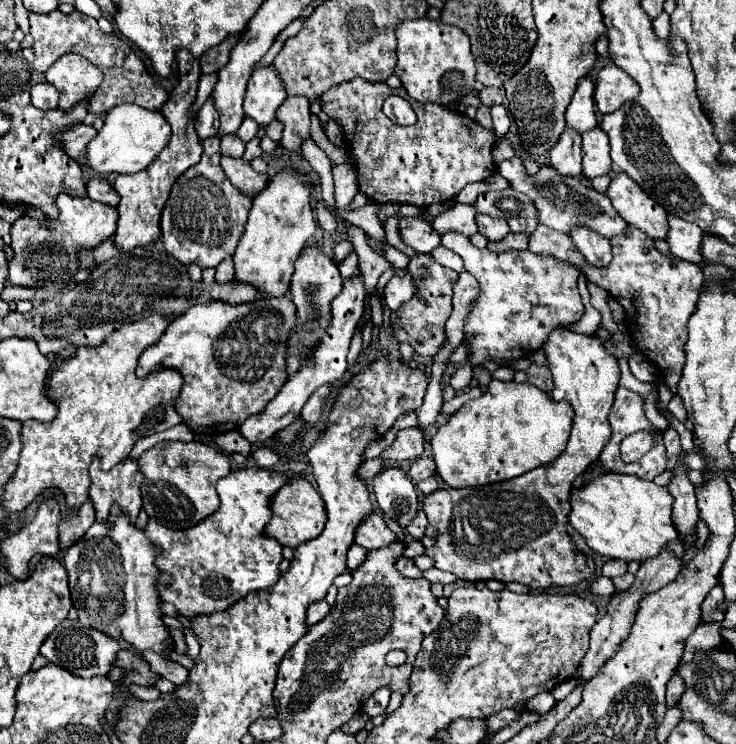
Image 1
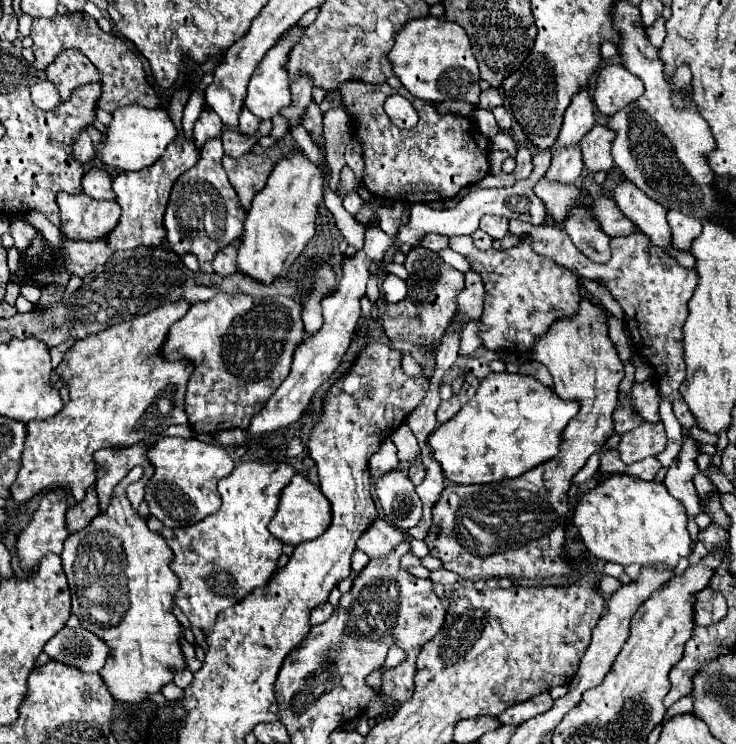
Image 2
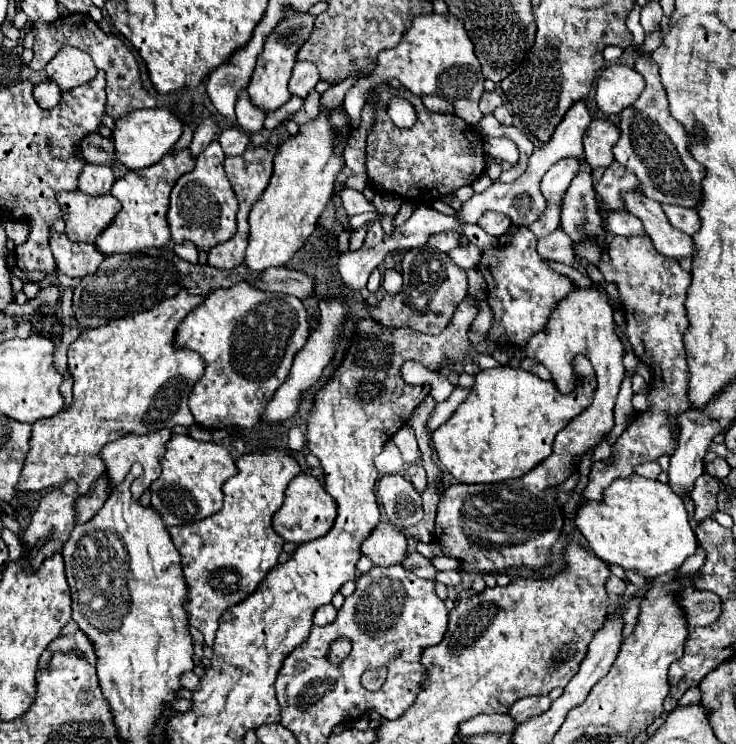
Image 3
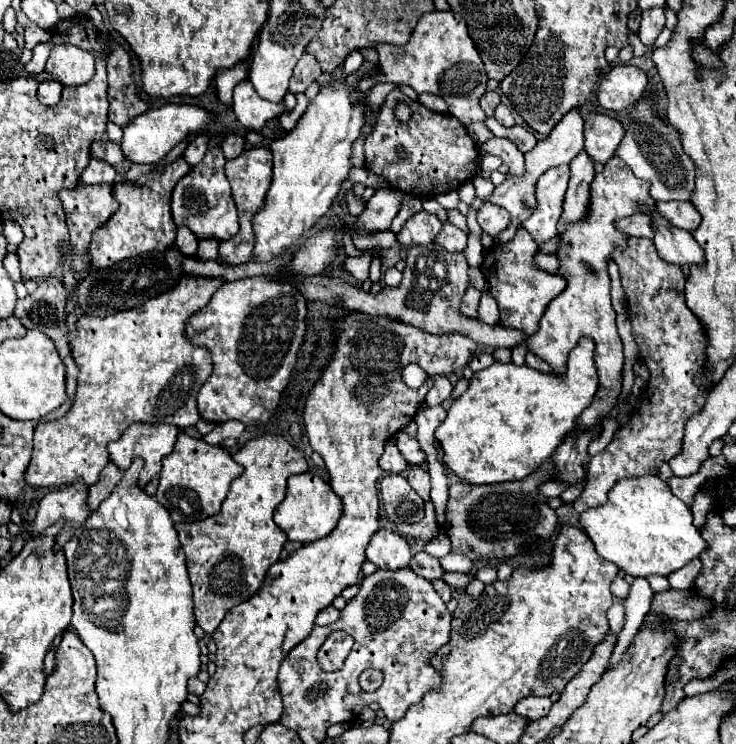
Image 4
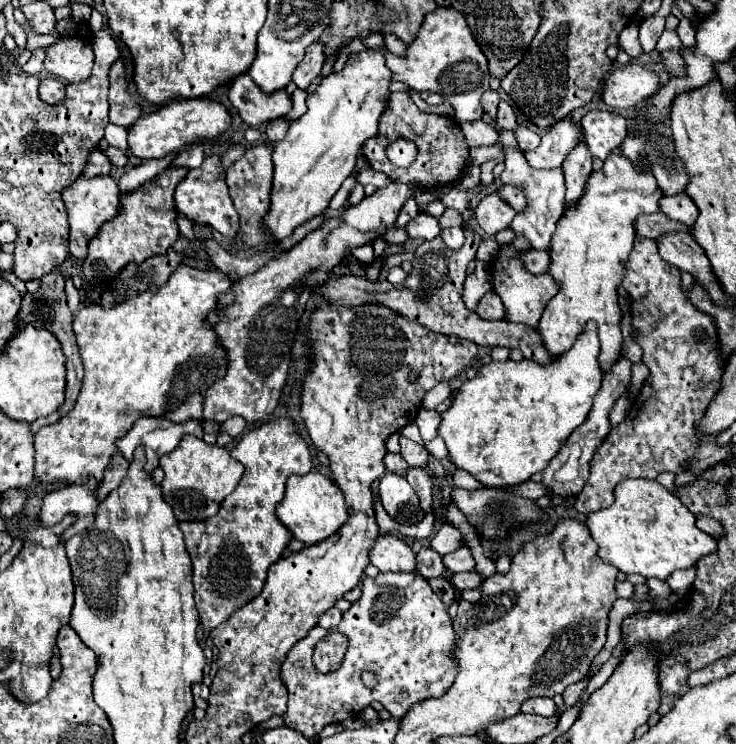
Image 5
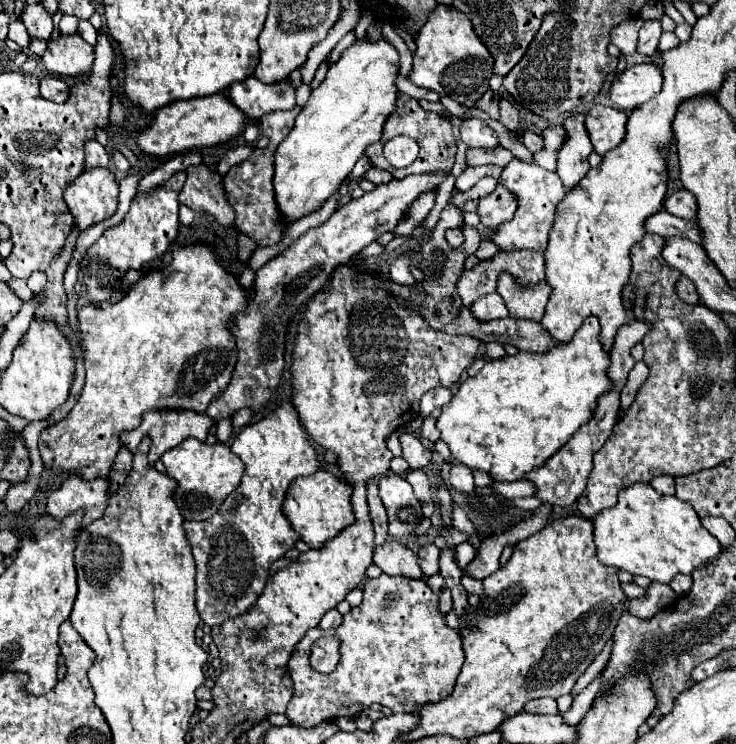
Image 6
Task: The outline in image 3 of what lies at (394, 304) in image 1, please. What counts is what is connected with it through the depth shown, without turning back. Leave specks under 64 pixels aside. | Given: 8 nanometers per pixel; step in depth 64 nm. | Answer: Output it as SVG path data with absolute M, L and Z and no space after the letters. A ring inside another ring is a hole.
M392 268L392 270L386 270L384 272L384 280L382 280L382 286L388 294L398 294L402 290L402 276Z

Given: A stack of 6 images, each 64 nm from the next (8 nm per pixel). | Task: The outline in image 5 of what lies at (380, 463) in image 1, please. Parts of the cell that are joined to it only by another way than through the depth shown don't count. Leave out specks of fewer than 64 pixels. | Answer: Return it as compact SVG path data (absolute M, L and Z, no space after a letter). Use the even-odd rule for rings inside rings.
M388 452L384 456L384 464L386 464L386 470L394 472L394 474L404 474L408 470L406 460L400 454L394 454L394 452Z

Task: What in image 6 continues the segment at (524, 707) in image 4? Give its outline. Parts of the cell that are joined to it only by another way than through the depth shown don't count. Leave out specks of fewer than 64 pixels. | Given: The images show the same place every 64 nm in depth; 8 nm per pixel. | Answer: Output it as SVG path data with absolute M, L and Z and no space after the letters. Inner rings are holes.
M540 698L540 700L530 700L528 704L524 704L524 712L530 712L530 714L558 714L558 706L556 706L556 700Z

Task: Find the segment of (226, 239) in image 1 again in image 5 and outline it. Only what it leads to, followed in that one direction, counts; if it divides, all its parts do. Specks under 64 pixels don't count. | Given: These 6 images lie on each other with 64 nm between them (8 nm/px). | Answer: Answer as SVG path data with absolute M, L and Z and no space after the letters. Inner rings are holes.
M212 154L206 156L200 168L194 168L190 172L200 174L200 178L196 178L196 182L190 180L182 180L176 186L176 194L174 194L174 202L176 202L176 212L184 214L190 222L196 222L200 226L210 226L216 232L220 232L226 238L234 238L238 232L238 212L230 200L228 194L228 186L224 180L224 168L220 164L220 156Z

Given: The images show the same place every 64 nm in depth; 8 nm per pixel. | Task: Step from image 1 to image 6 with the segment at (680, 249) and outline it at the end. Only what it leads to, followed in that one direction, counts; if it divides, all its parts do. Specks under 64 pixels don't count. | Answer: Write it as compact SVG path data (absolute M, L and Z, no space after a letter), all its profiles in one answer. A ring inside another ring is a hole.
M676 190L676 192L666 196L664 210L670 212L672 216L678 216L678 218L684 218L684 220L694 220L698 206L696 206L696 198L690 192Z

